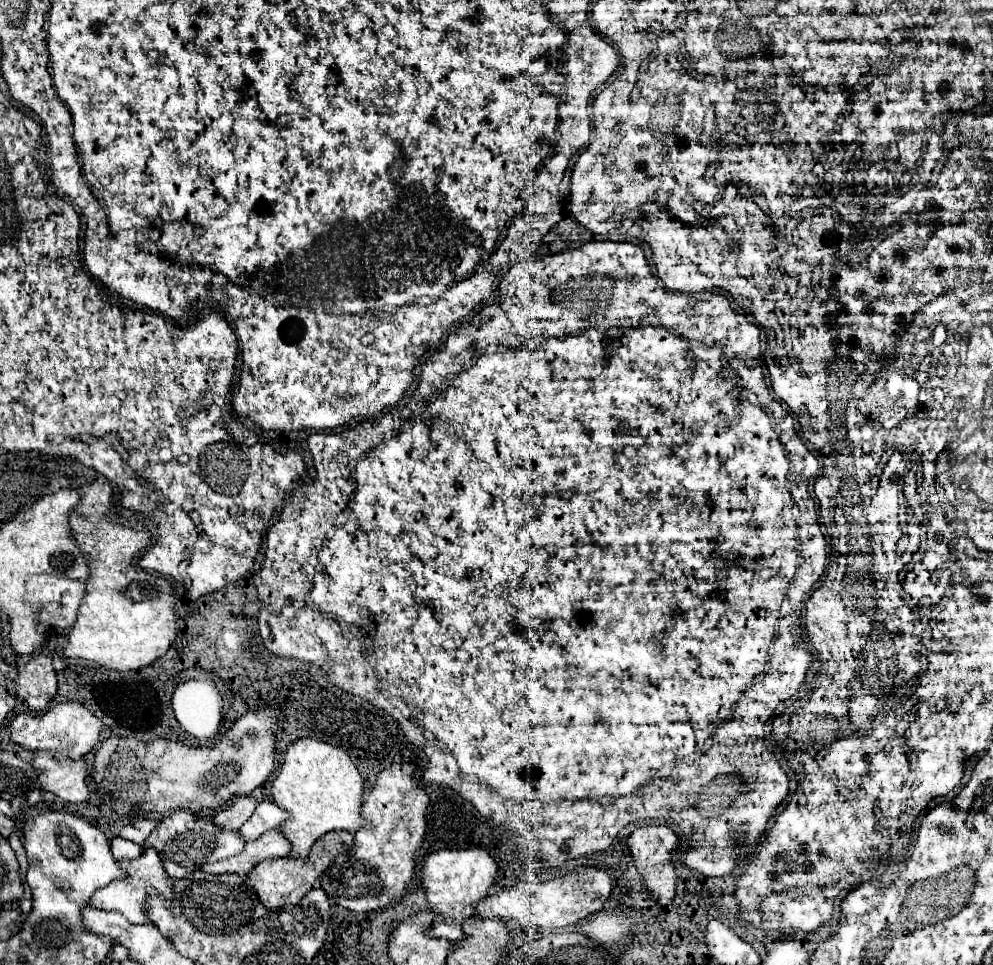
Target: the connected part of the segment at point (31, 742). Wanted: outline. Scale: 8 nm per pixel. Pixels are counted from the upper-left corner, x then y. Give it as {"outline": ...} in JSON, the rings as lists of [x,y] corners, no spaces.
{"outline":[[[74,700],[74,702],[60,702],[42,714],[38,712],[18,714],[10,724],[10,734],[16,744],[28,750],[50,750],[60,760],[64,758],[78,760],[86,756],[90,750],[94,750],[94,746],[100,740],[102,726],[104,726],[102,720],[94,712],[90,712],[82,702]]]}

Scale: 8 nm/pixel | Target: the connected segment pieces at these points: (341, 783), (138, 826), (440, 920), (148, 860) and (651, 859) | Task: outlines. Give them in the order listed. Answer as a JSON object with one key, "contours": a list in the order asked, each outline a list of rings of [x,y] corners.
{"contours":[[[[300,738],[290,744],[280,772],[272,782],[272,800],[292,814],[280,828],[292,842],[292,856],[308,856],[312,844],[330,830],[348,830],[354,834],[364,826],[364,780],[346,750],[328,742]]],[[[140,820],[136,824],[130,824],[130,826],[124,826],[120,836],[124,840],[130,840],[134,844],[144,844],[146,838],[152,834],[152,830],[158,826],[156,820]]],[[[484,848],[470,850],[438,850],[424,858],[422,886],[426,890],[432,912],[436,914],[434,926],[428,930],[434,938],[446,938],[450,942],[464,940],[462,922],[476,916],[476,904],[488,896],[488,890],[496,882],[498,864],[494,856]]],[[[154,848],[144,850],[136,860],[122,860],[120,866],[126,870],[128,876],[124,880],[114,880],[108,886],[100,888],[92,896],[90,904],[94,908],[100,908],[100,910],[118,910],[132,924],[148,924],[148,916],[144,912],[144,900],[148,896],[164,896],[166,899],[172,899],[174,897],[172,893],[174,880],[164,872],[162,860]]],[[[644,826],[636,828],[628,838],[628,848],[636,860],[636,868],[642,874],[646,888],[658,898],[660,904],[670,904],[676,898],[676,866],[674,866],[674,852],[680,846],[680,838],[668,826]]]]}

